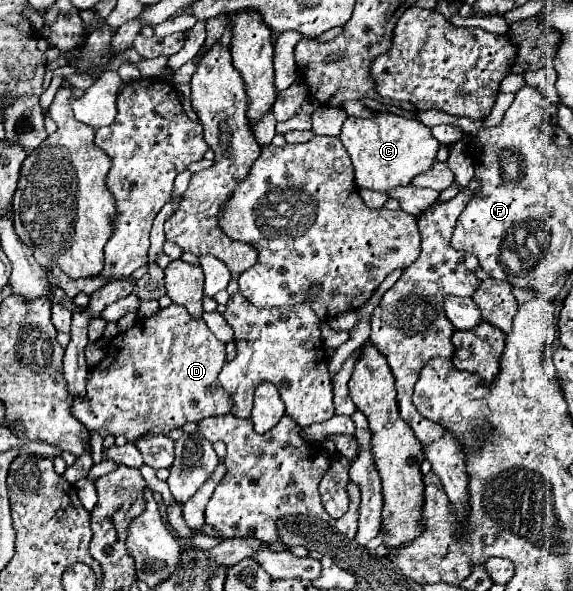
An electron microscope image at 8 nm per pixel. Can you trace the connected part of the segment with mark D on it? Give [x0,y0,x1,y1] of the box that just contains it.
[72,303,232,443]

